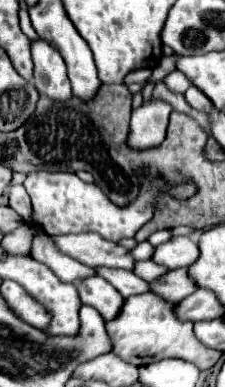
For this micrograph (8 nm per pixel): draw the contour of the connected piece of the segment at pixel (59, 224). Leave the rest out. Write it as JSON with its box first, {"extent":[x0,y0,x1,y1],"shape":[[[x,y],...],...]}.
{"extent":[24,172,197,242],"shape":[[[32,172],[28,174],[24,182],[26,192],[32,198],[32,208],[34,208],[34,222],[42,226],[46,234],[80,234],[80,232],[96,232],[106,240],[118,242],[122,238],[132,238],[154,214],[154,198],[158,190],[168,190],[176,198],[190,198],[197,192],[195,184],[182,184],[182,186],[168,186],[164,180],[152,180],[144,174],[144,186],[138,202],[132,206],[120,208],[114,206],[104,192],[96,184],[86,184],[82,182],[76,174],[72,172]]]}

